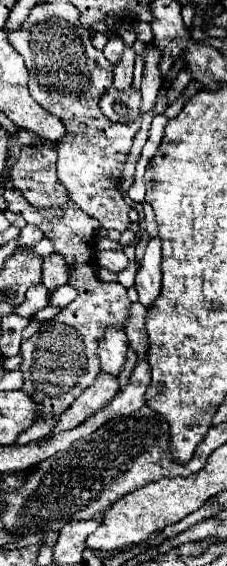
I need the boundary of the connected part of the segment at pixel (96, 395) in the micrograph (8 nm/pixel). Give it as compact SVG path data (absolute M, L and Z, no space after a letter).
M100 371L98 381L94 381L94 385L86 389L86 393L82 393L82 397L78 397L78 401L74 401L74 405L66 409L66 413L62 413L54 431L44 439L50 439L60 431L78 427L82 421L86 421L86 417L92 417L94 413L98 413L98 409L102 409L102 405L106 405L106 401L110 401L114 393L118 393L118 379Z

